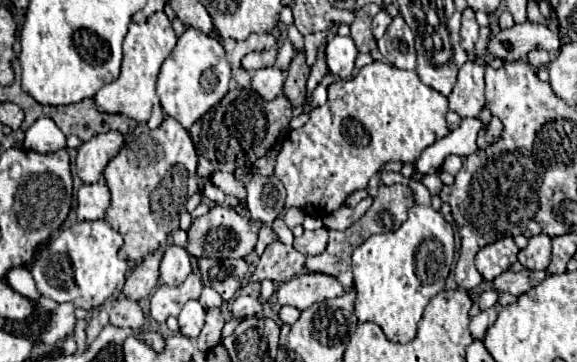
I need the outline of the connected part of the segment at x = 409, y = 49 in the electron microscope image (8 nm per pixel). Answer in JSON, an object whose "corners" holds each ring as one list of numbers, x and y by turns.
{"corners":[[396,16,392,20,386,34,378,40,378,50,396,68,402,68,402,70,414,70,416,68,414,34,402,16]]}

